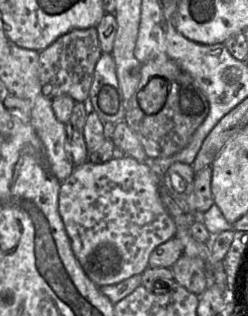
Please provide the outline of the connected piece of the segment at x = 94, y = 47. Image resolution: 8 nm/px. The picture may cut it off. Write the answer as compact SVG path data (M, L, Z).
M96 27L75 29L60 36L39 52L38 76L43 94L49 98L69 95L76 102L88 103L95 66L101 54Z

